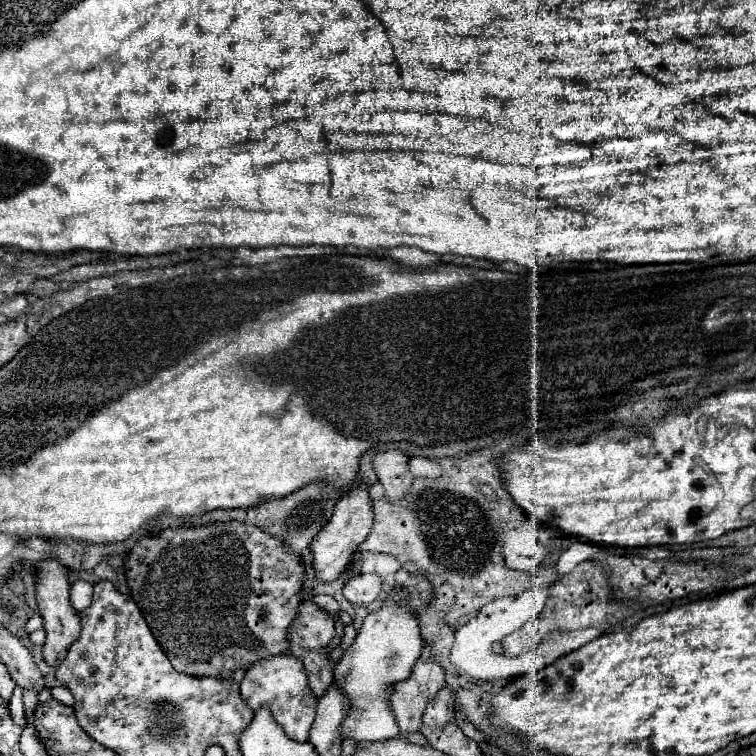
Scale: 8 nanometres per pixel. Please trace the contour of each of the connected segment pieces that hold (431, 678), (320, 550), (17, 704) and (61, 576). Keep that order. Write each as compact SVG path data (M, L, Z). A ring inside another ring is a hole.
M420 658L410 674L410 680L402 680L402 684L398 684L398 688L394 690L394 696L392 696L392 708L394 708L402 736L406 736L408 732L420 732L424 708L430 700L434 700L434 696L438 694L438 690L442 686L444 686L444 668L432 658L426 658L426 660Z
M368 486L352 488L352 492L338 500L332 518L318 532L318 536L310 542L310 550L314 556L314 572L318 582L334 582L340 574L350 566L356 548L364 542L372 528L372 502L368 498Z
M16 686L12 698L10 698L10 712L20 722L20 726L24 726L24 702L22 697L23 689L20 686Z
M42 560L40 562L38 574L36 574L36 600L38 600L38 610L44 618L44 630L46 630L46 642L42 646L42 654L44 654L44 660L50 666L54 666L58 662L58 658L80 636L80 616L70 604L68 572L56 560Z

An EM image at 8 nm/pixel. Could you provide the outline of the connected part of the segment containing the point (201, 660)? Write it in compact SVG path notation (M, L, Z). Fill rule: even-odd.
M218 522L218 524L210 524L210 526L200 526L200 528L162 530L160 534L152 536L152 538L142 538L126 558L126 582L130 586L134 602L138 604L138 608L144 614L146 624L150 626L154 638L158 640L158 644L162 646L162 650L166 652L166 656L170 658L172 666L178 672L184 672L184 674L190 674L190 676L212 676L212 678L232 680L232 682L240 684L246 670L256 660L260 660L264 656L280 656L280 654L290 652L288 628L290 628L290 624L294 620L294 614L296 614L296 608L302 600L300 590L302 590L302 582L304 582L304 566L296 556L292 556L286 550L284 544L280 544L278 538L264 534L260 528L250 526L250 524L242 524L242 522Z

